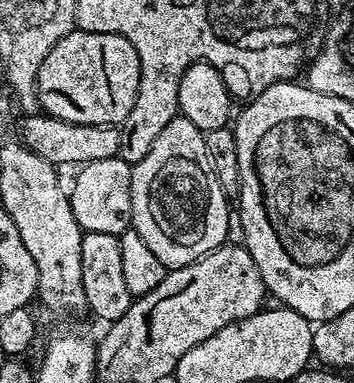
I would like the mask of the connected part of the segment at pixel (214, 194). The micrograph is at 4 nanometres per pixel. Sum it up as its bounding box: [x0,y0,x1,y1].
[131,116,229,268]

